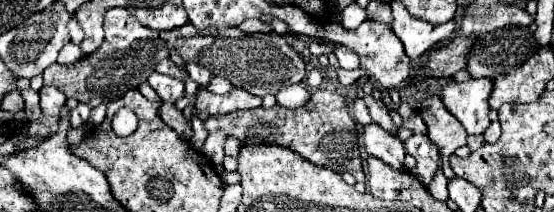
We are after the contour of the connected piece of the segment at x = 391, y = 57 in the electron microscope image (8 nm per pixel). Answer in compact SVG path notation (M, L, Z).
M365 21L361 23L357 29L349 31L339 23L321 23L319 31L315 31L315 37L327 39L327 41L335 41L335 43L343 43L345 47L353 49L359 59L361 59L361 67L365 67L371 73L371 81L375 81L379 87L391 91L399 85L403 85L409 79L409 71L411 71L411 59L407 59L407 53L403 51L403 43L399 41L399 37L391 31L389 25L379 23L379 21Z

